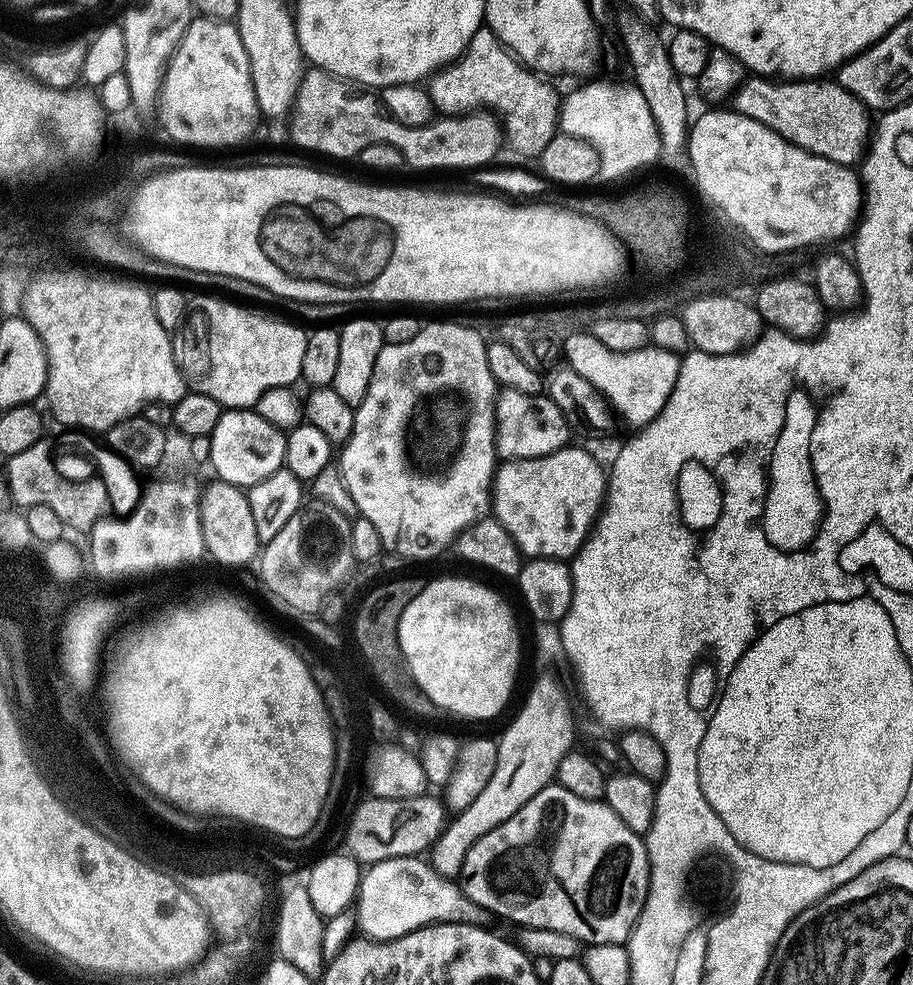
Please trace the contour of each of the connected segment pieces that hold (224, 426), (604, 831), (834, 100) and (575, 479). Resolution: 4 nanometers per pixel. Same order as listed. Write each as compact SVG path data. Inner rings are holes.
M234 408L221 411L217 424L211 432L210 468L217 472L221 481L233 484L236 488L253 488L262 478L284 468L285 433L266 422L254 410Z
M553 782L542 790L538 790L538 794L534 794L534 798L530 798L530 802L526 802L526 806L522 806L522 810L518 810L518 814L514 814L509 820L502 822L494 830L490 830L490 834L478 838L474 842L474 846L470 846L458 877L458 883L464 889L466 898L470 898L472 904L482 906L486 911L495 914L497 917L509 916L514 922L513 925L560 931L585 945L624 944L628 937L632 935L632 929L636 927L640 912L644 909L644 903L649 893L649 875L648 850L641 833L631 832L626 826L626 822L622 822L622 818L618 818L618 814L614 814L614 810L610 810L610 806L605 804L603 800L578 798L578 794L570 794L570 790L566 790L562 785Z
M748 78L734 97L735 111L762 122L802 150L832 160L835 164L855 165L870 144L869 109L840 84L828 78L777 82L772 78Z
M565 446L549 456L529 460L505 459L495 469L490 483L490 508L494 518L508 531L512 543L528 558L571 558L579 551L582 541L598 512L606 491L606 472L584 448Z

